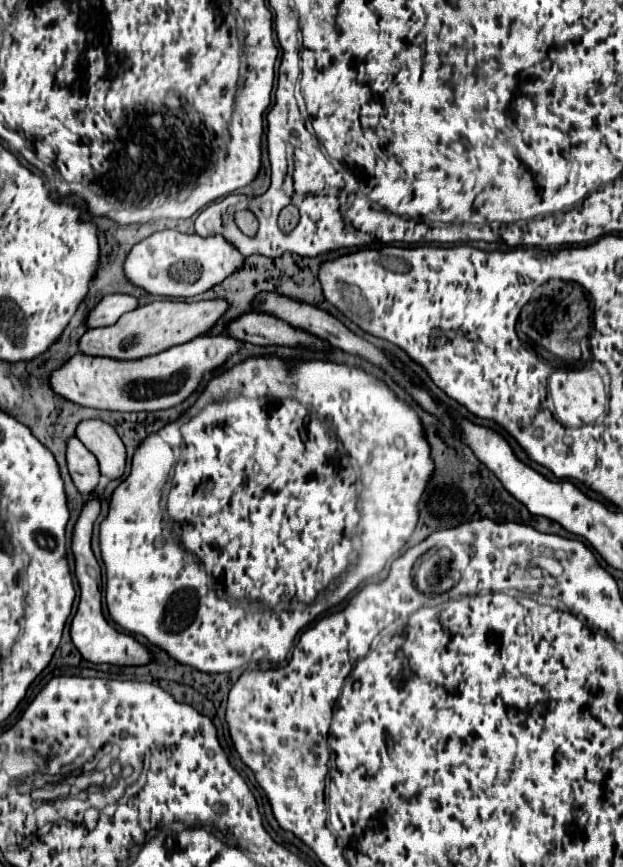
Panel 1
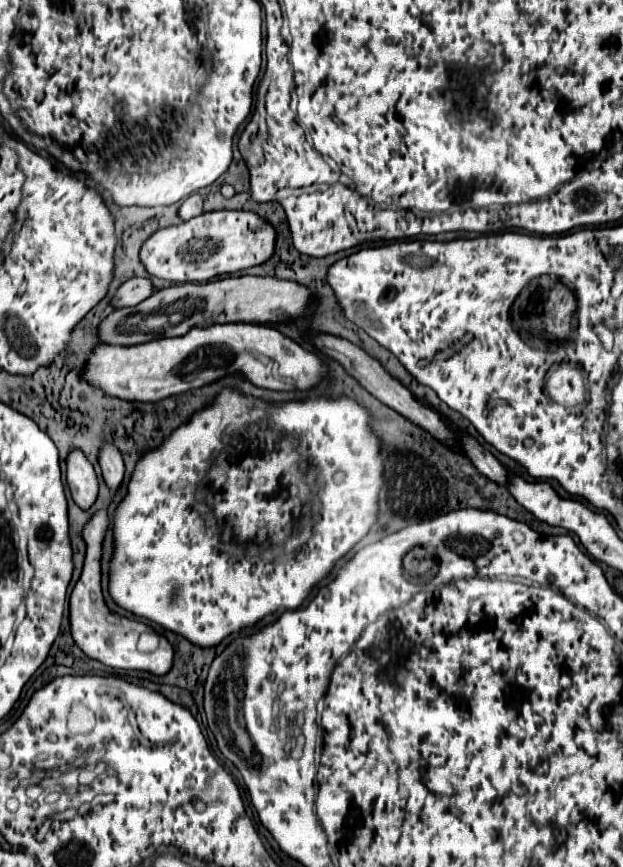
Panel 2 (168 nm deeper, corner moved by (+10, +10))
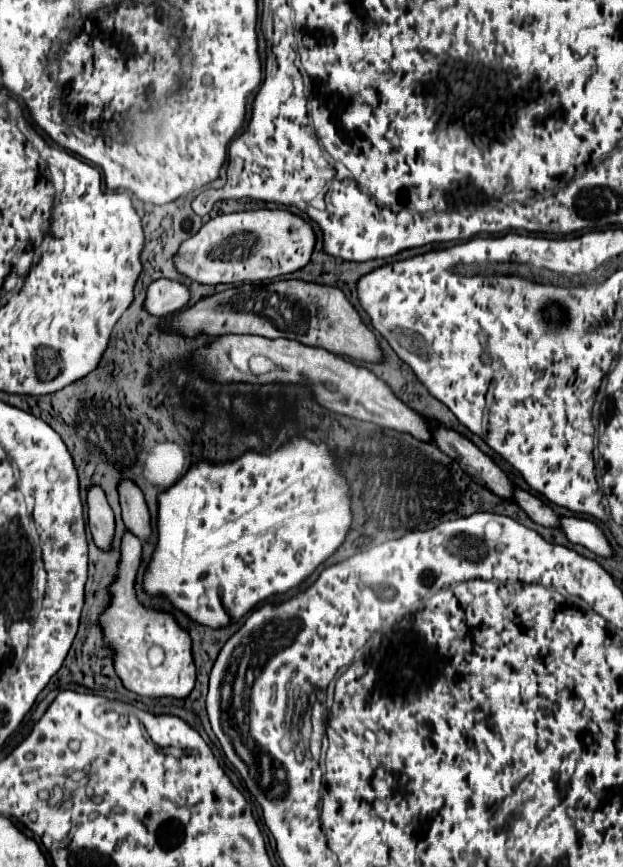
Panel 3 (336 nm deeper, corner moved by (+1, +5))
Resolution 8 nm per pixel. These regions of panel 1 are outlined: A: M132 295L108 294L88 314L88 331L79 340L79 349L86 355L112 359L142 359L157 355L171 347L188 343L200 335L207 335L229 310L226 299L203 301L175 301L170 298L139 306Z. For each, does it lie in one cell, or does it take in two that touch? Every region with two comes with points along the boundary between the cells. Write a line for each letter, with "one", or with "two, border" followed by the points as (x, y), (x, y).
A: two, border (139, 306), (129, 312), (125, 312), (112, 324), (88, 328)

